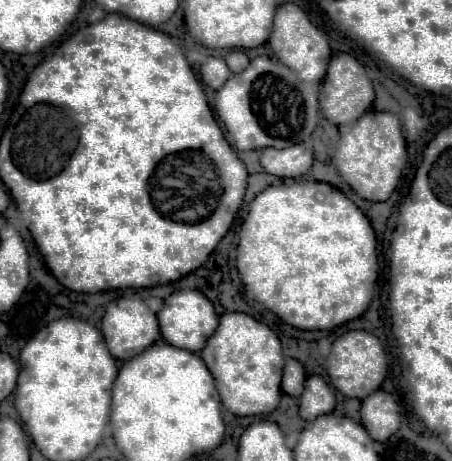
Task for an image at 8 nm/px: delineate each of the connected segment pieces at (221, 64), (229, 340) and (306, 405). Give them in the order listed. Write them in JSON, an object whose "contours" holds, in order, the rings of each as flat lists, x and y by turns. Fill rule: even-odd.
{"contours":[[[211,56,201,64,201,80,209,88,215,88,215,90,221,88,227,82,229,76,231,76,231,72,229,72,229,68,227,68,223,58,213,58]],[[241,312,223,314,215,336,211,336,211,340,207,340,207,346,201,350,201,358,215,376,221,404,229,412,237,416,251,416,269,414,277,408,282,393,279,384,285,357,281,352,279,338,269,326]],[[309,376,305,380,303,396,299,398,299,414,303,420,315,420,321,414,329,414,335,408,335,394,321,376]]]}

